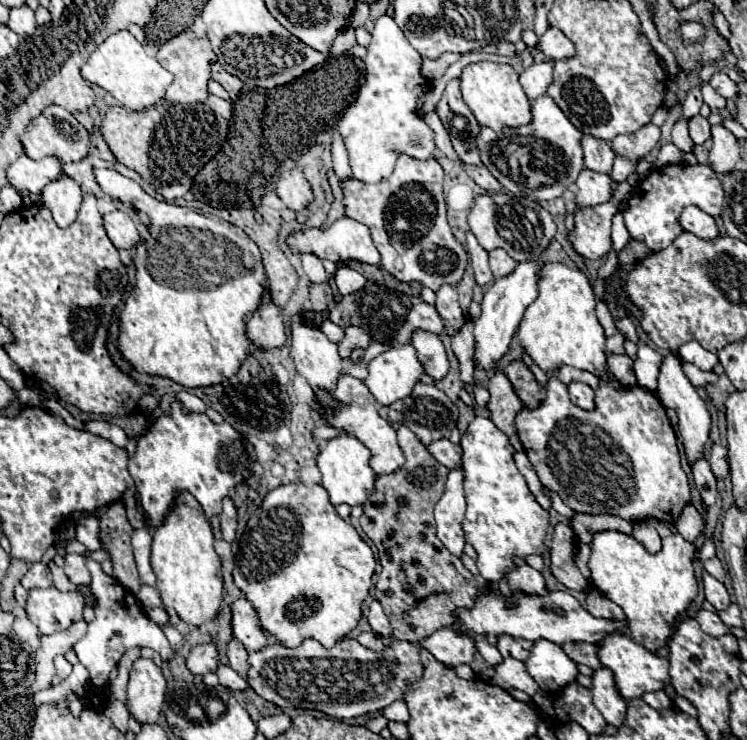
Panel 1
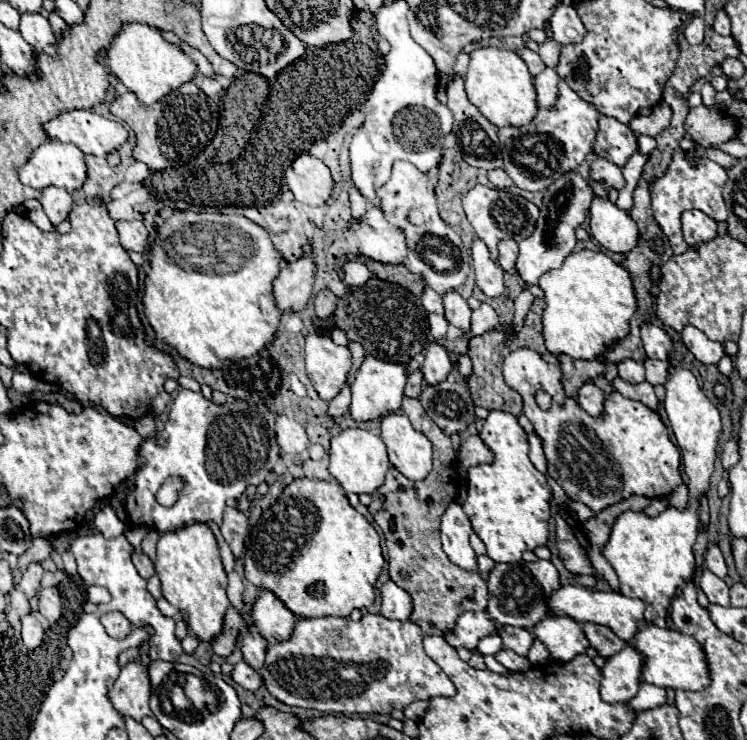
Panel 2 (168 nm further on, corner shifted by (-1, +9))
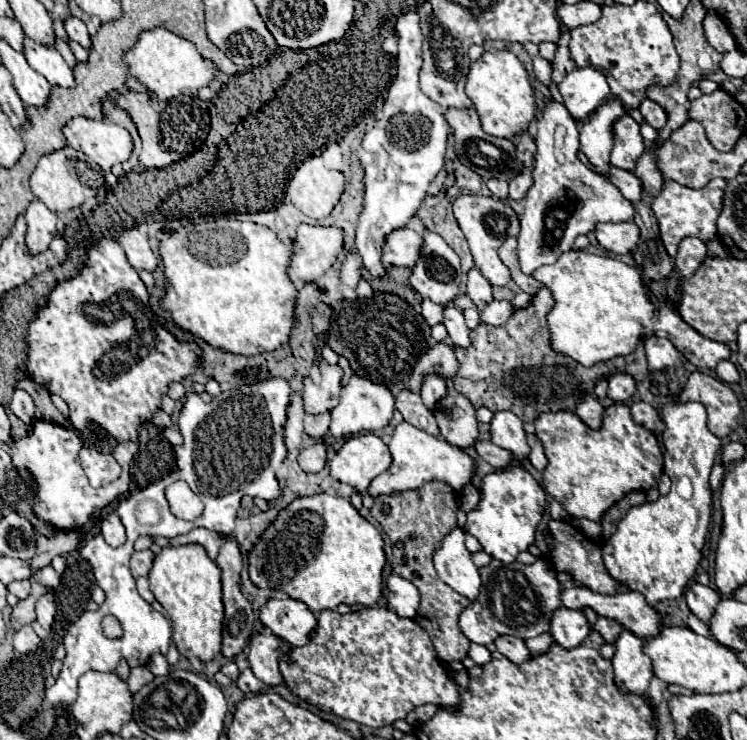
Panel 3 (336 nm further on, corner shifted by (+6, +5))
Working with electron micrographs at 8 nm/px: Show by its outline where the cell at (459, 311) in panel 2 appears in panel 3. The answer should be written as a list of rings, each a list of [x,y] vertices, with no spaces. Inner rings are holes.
[[[449,305],[449,307],[445,309],[443,325],[447,327],[449,337],[453,339],[453,345],[455,345],[455,347],[469,347],[469,345],[471,345],[471,339],[469,339],[469,327],[465,325],[463,313],[461,313],[457,307]]]

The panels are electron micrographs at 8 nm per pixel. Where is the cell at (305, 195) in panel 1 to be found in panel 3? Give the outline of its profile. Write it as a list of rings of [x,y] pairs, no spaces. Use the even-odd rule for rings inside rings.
[[[311,157],[297,169],[285,195],[307,217],[323,219],[337,205],[343,183],[341,171],[327,169],[321,157]]]

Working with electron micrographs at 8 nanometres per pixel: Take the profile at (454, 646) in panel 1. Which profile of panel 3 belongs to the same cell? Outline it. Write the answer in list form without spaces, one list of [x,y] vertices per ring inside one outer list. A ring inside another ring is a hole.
[[[543,559],[533,565],[523,565],[513,561],[505,565],[503,561],[491,561],[479,569],[481,573],[481,593],[477,601],[467,607],[459,616],[458,625],[465,637],[473,643],[487,645],[497,639],[497,635],[513,635],[519,639],[531,639],[549,631],[549,621],[555,609],[561,607],[561,585]]]

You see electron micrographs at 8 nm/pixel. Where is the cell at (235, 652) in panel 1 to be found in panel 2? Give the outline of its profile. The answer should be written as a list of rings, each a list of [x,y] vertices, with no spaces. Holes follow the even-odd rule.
[[[248,631],[248,635],[244,635],[240,639],[240,649],[244,655],[244,661],[252,667],[252,669],[260,669],[264,665],[264,653],[266,653],[266,639],[256,631]]]

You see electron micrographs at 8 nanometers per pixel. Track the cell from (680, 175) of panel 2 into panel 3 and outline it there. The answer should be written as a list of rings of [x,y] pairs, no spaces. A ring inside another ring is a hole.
[[[711,179],[703,191],[695,191],[689,187],[683,187],[675,181],[665,181],[661,193],[653,199],[653,213],[659,221],[661,229],[661,241],[669,253],[669,257],[677,255],[679,243],[685,237],[699,237],[701,241],[709,243],[717,239],[717,217],[723,209],[723,193],[725,193],[725,179]]]

